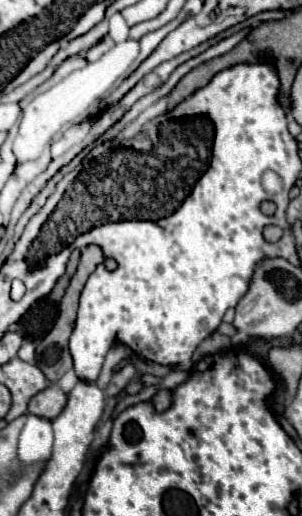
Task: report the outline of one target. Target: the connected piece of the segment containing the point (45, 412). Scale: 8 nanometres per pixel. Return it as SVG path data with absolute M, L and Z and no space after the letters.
M51 384L31 398L29 414L51 420L65 408L65 402L67 402L67 394L57 384Z

